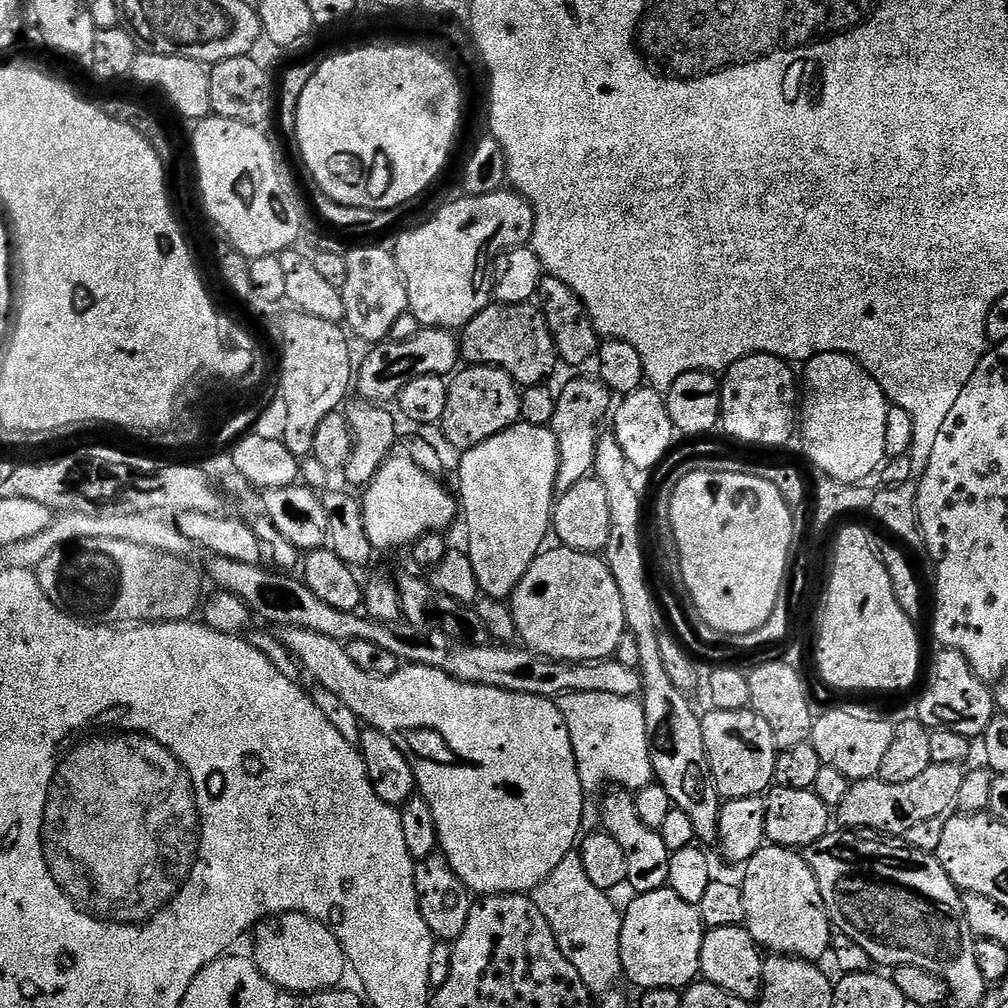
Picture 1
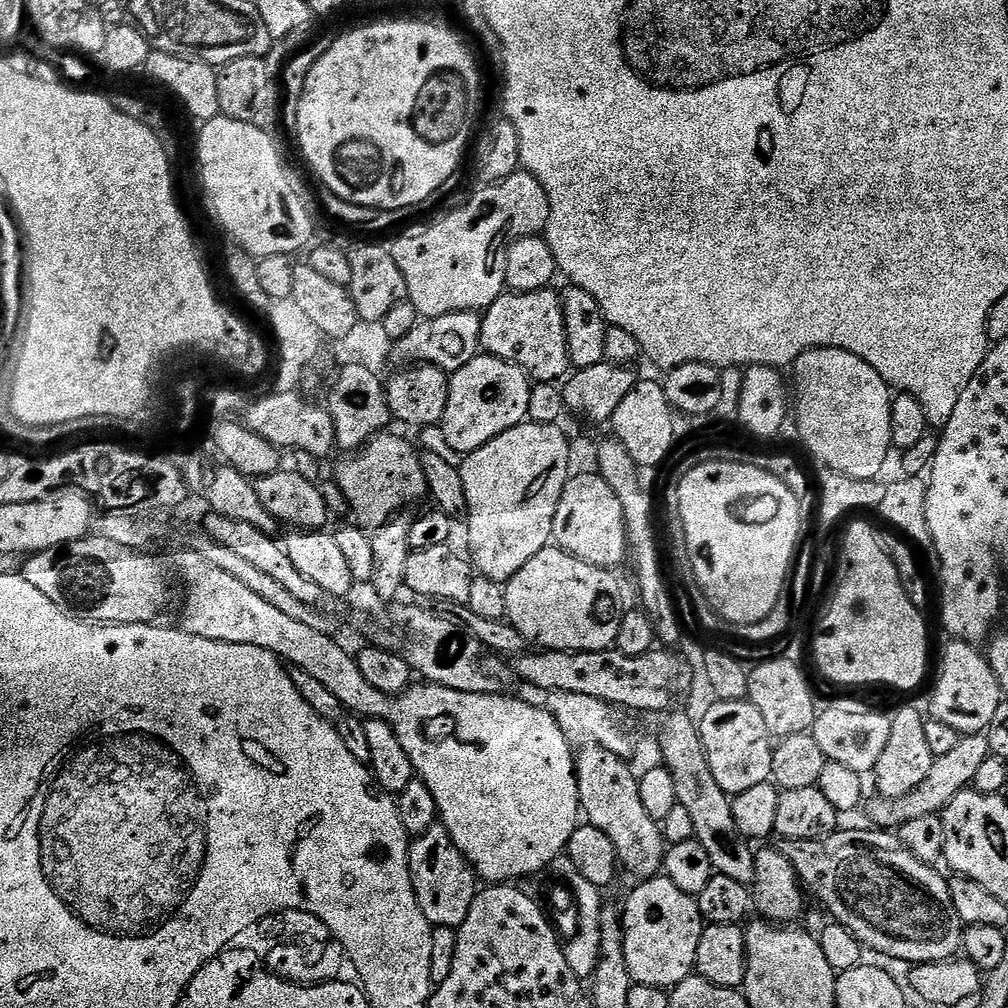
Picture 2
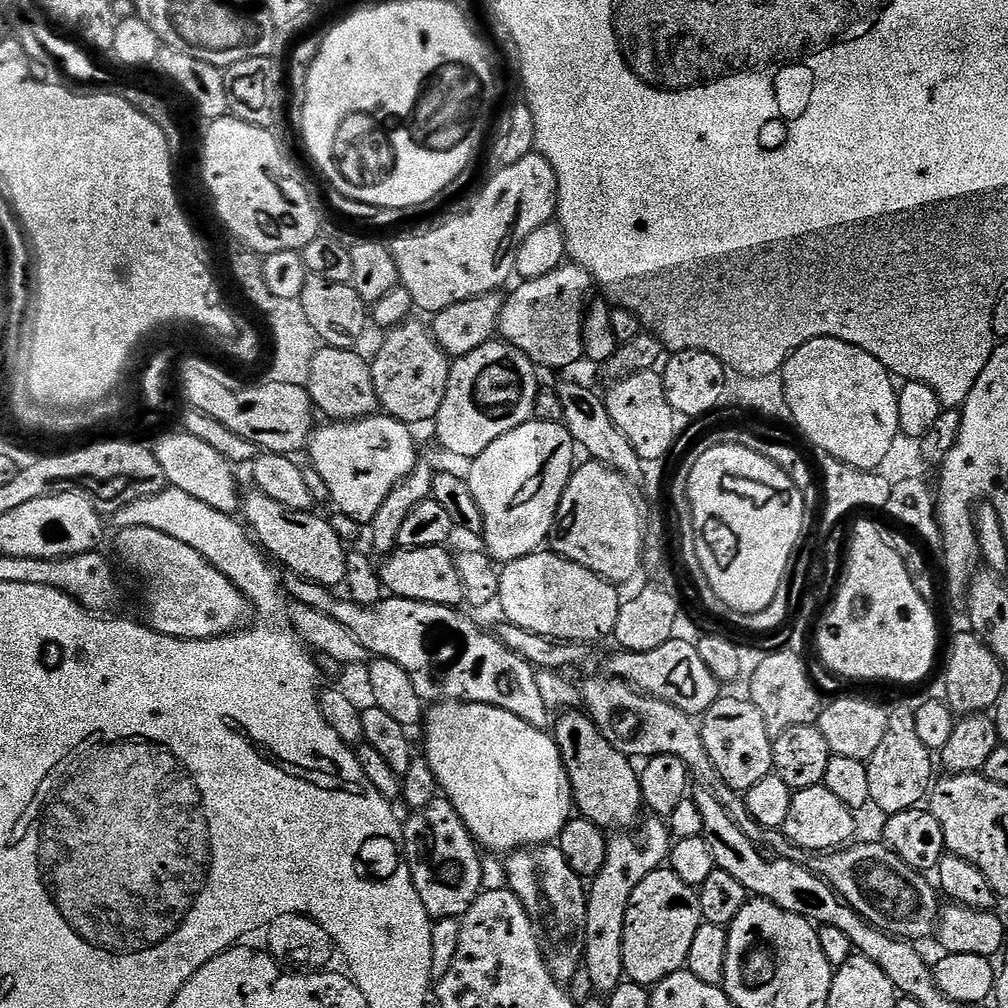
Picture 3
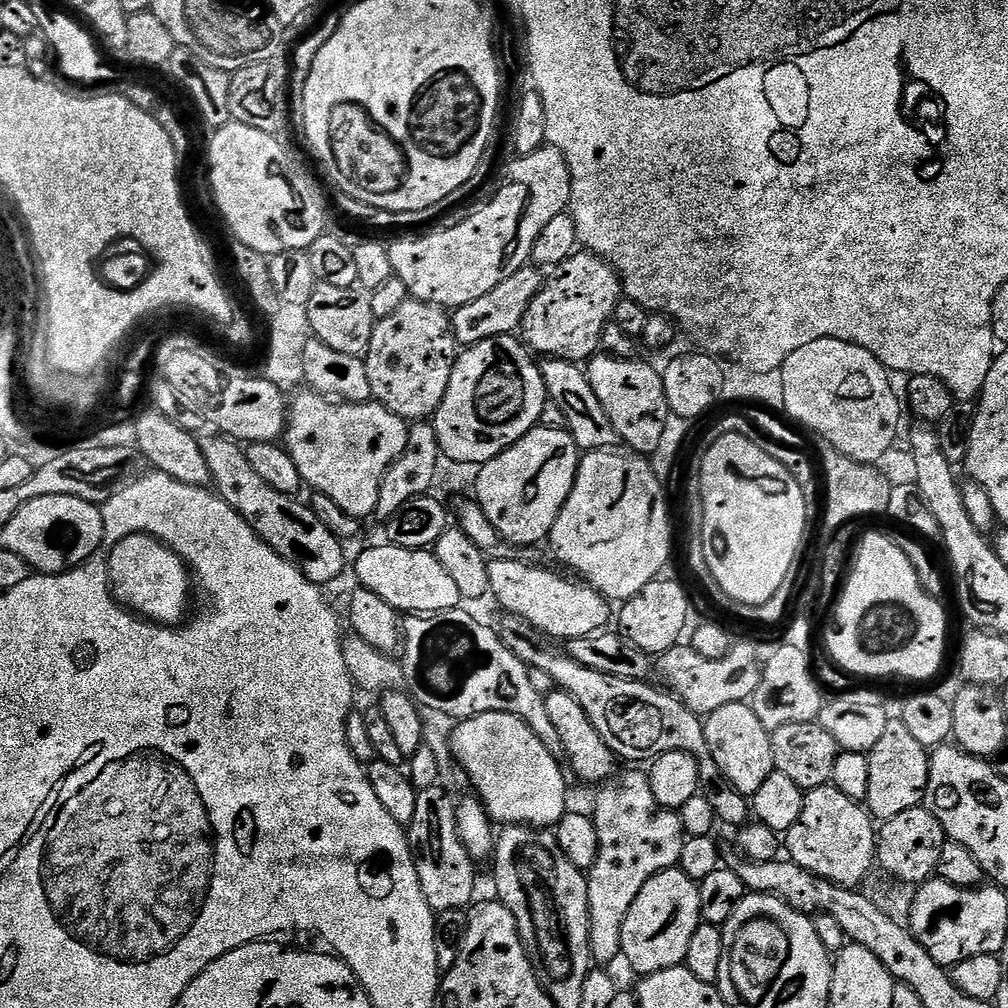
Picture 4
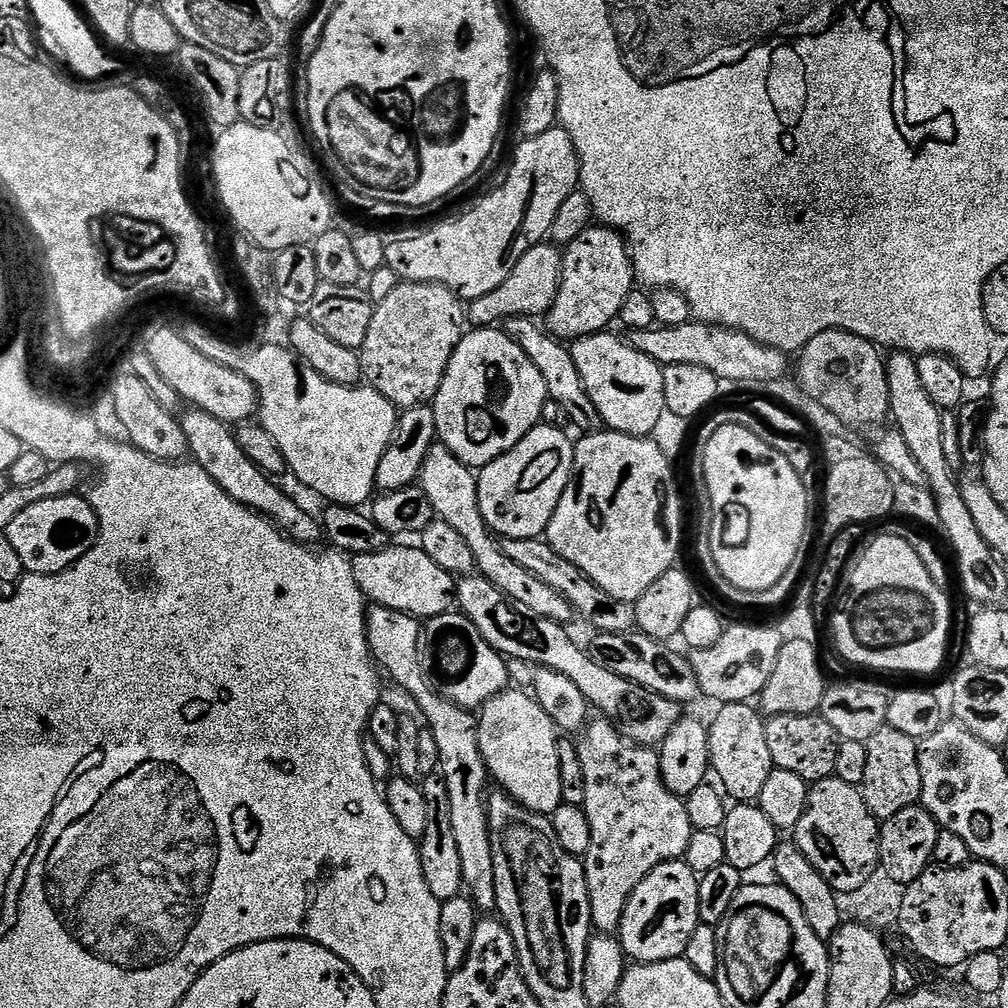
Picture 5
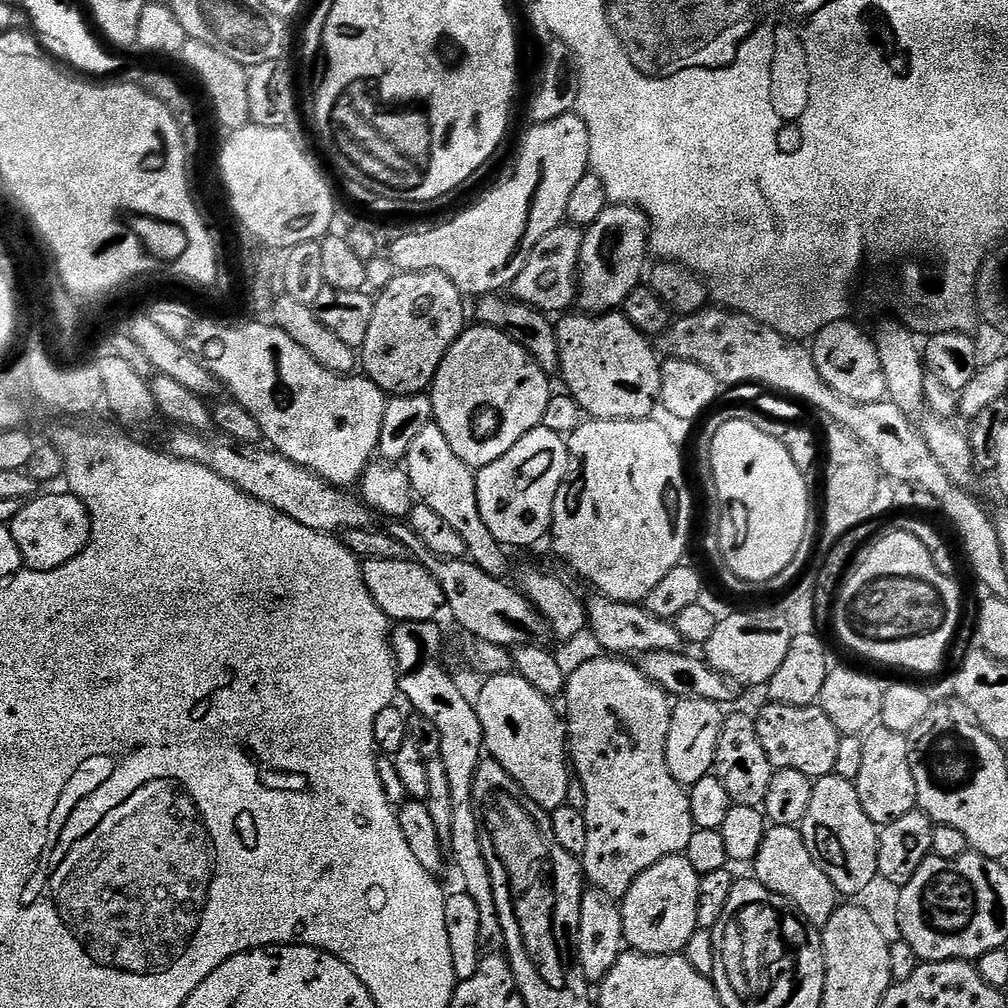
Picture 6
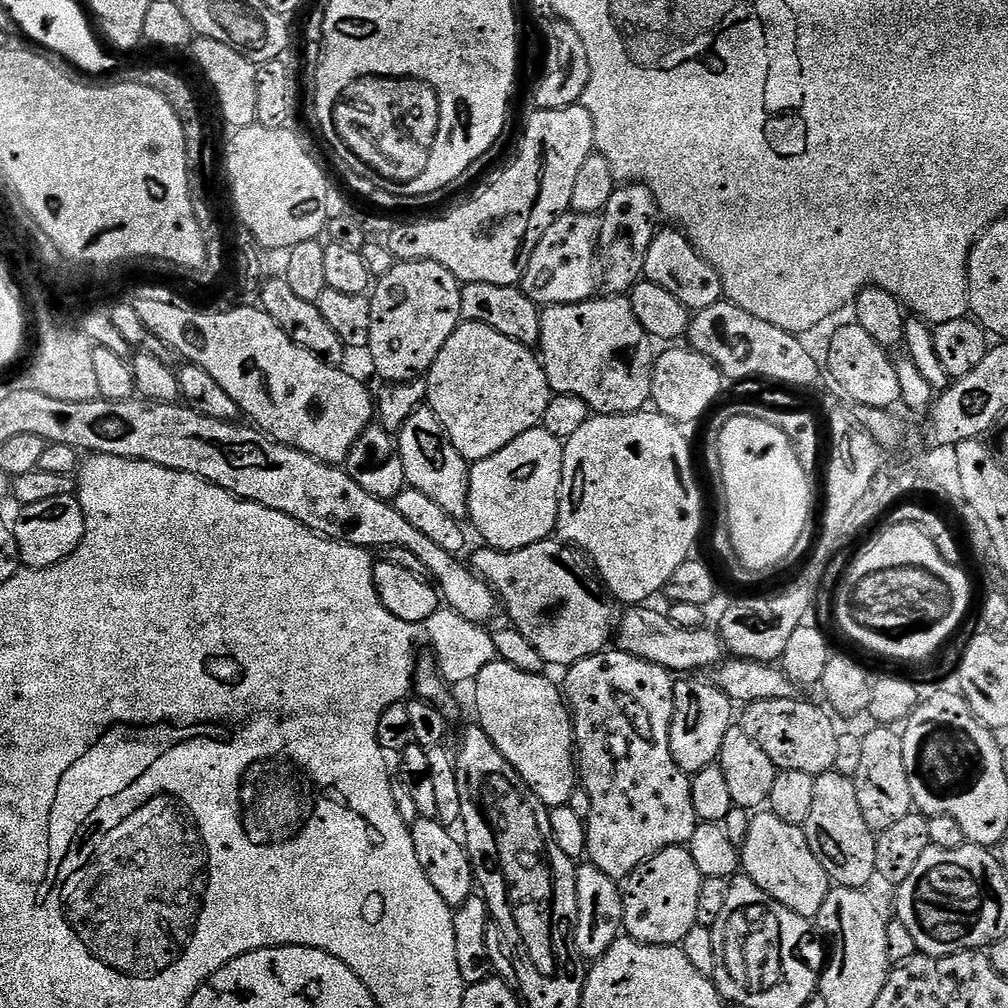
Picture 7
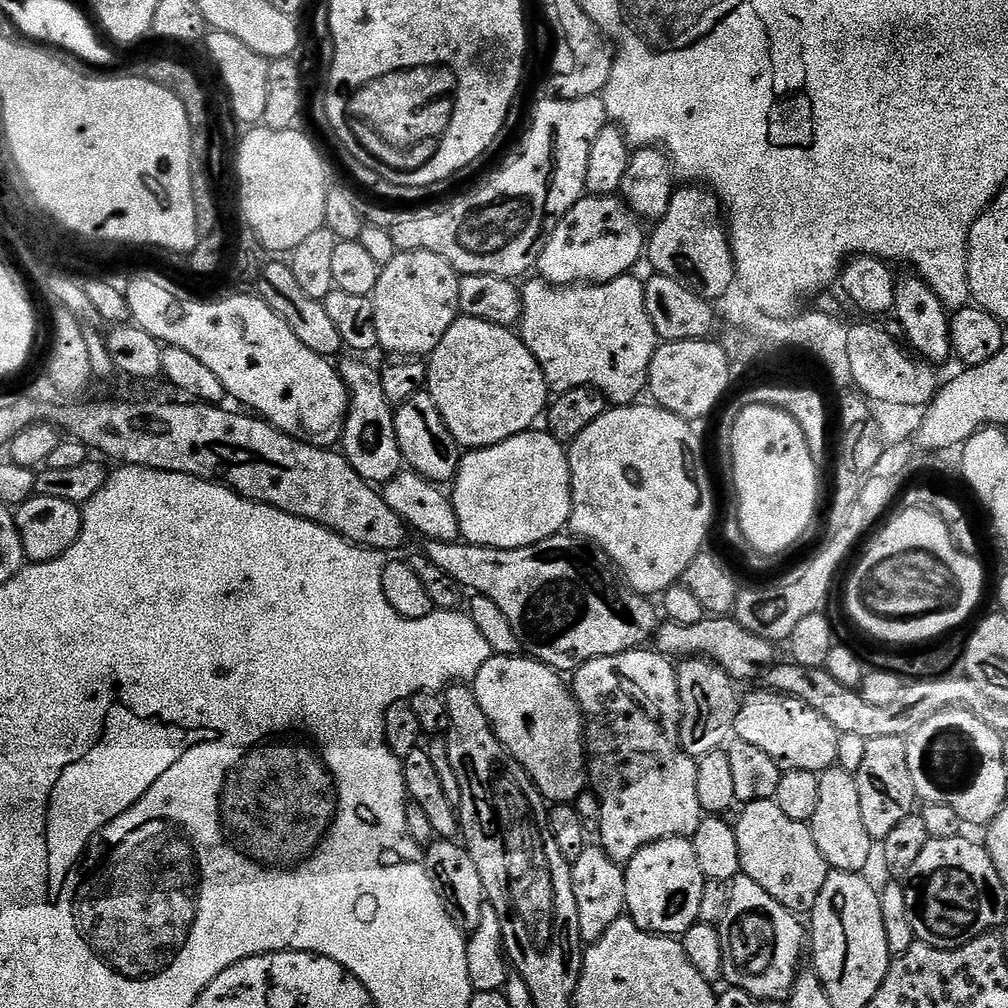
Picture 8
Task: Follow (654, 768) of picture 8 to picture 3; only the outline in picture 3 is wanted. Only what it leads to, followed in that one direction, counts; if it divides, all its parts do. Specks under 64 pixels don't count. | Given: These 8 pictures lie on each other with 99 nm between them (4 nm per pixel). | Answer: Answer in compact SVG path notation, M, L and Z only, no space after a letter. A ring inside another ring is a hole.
M660 818L645 819L635 834L624 830L609 839L606 863L596 876L591 877L590 887L587 889L588 905L584 923L582 968L586 976L588 972L589 982L600 991L597 993L611 994L625 979L624 927L626 910L630 906L630 894L634 894L638 882L642 882L646 874L665 867L673 843L674 837L669 832L667 823Z

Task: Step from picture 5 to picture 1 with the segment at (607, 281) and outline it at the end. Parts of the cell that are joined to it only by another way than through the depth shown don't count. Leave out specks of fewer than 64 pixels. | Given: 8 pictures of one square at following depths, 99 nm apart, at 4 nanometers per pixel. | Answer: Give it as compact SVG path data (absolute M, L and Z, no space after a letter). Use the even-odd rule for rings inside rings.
M491 303L458 336L461 357L469 365L506 370L517 385L542 384L558 367L554 338L544 313L535 303Z

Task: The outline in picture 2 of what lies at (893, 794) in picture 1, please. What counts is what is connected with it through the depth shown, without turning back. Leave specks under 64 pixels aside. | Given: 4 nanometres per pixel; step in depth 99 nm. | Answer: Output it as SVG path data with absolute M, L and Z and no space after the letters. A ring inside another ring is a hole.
M961 735L958 746L954 746L954 750L950 750L950 754L942 754L936 758L926 782L922 782L922 786L918 786L918 790L914 790L897 800L876 798L876 801L872 804L873 822L871 821L871 823L880 830L899 830L903 824L911 822L913 818L935 816L943 813L944 807L959 792L965 791L972 784L974 774L978 774L978 769L982 767L982 762L986 762L988 755L990 753L988 751L987 735Z

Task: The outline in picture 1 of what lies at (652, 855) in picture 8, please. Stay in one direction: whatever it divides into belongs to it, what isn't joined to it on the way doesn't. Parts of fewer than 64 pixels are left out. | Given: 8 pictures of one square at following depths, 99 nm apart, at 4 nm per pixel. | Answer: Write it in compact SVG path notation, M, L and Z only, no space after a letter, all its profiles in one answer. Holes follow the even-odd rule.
M667 886L631 898L628 909L623 909L620 922L623 975L627 979L629 976L640 990L687 988L700 976L700 955L706 929L699 907L678 898L678 894Z

